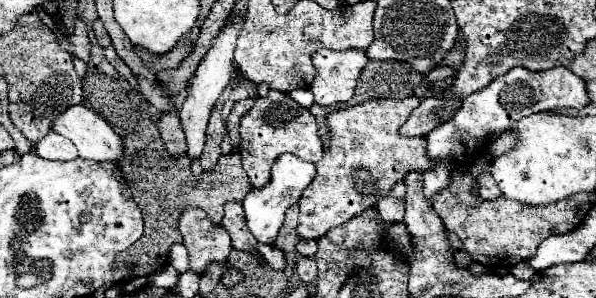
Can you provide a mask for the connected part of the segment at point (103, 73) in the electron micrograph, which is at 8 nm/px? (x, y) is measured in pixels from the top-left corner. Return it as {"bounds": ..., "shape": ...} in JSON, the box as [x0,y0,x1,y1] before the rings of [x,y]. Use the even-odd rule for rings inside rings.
{"bounds":[82,31,252,279],"shape":[[[90,31],[90,39],[92,39],[90,63],[86,77],[82,79],[84,105],[96,111],[124,141],[126,147],[124,159],[116,161],[116,167],[122,171],[122,177],[132,191],[132,199],[136,201],[144,217],[144,235],[124,251],[124,261],[132,261],[132,279],[148,277],[158,269],[166,267],[170,247],[174,243],[182,243],[178,217],[186,207],[204,209],[208,217],[218,225],[224,215],[224,205],[242,201],[248,195],[248,191],[252,191],[252,183],[242,169],[242,159],[238,153],[222,155],[216,167],[212,171],[202,171],[200,177],[196,177],[190,171],[188,155],[180,159],[172,159],[160,139],[156,125],[148,115],[146,97],[140,91],[132,89],[128,81],[108,63],[92,31]],[[134,157],[138,157],[138,161],[134,161]]]}

